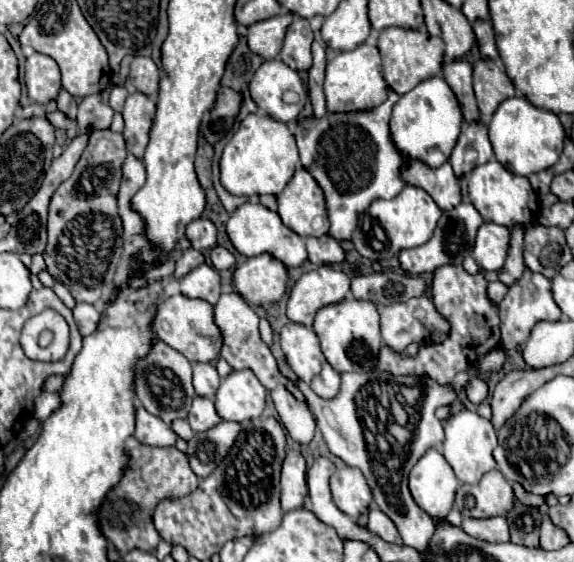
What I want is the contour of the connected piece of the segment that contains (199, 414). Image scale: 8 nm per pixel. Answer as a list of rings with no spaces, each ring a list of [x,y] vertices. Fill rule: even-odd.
[[[194,397],[192,401],[192,407],[188,411],[188,423],[192,427],[194,433],[202,433],[202,431],[208,431],[212,429],[214,425],[218,425],[222,419],[218,417],[216,409],[214,409],[214,403],[206,397]]]

